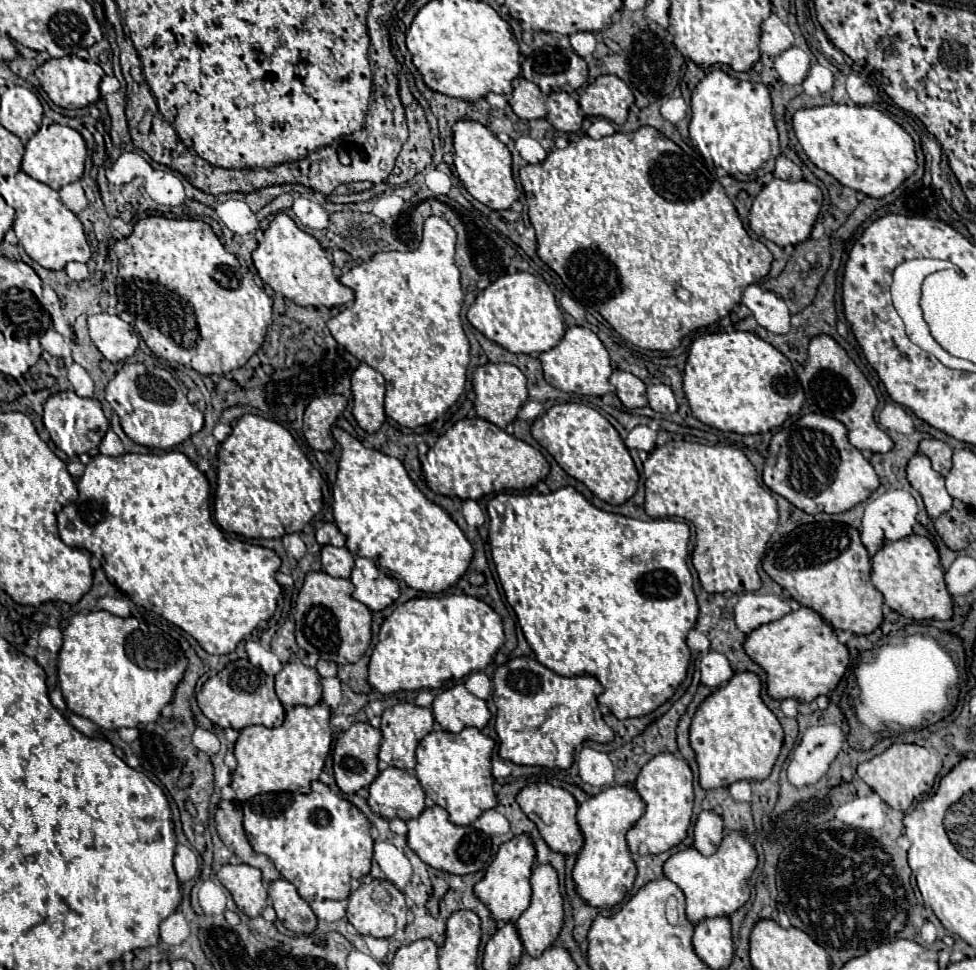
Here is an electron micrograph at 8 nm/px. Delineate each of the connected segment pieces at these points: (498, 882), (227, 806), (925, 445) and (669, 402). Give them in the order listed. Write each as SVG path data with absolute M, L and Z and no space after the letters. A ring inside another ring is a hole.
M523 833L499 847L497 857L489 865L485 877L475 885L475 895L489 907L493 919L497 921L517 921L517 917L529 907L531 903L531 869L535 863L535 843L531 835Z
M221 801L217 805L215 825L217 825L217 833L221 841L225 843L225 847L233 851L243 863L257 867L263 873L265 883L271 883L281 877L281 873L277 873L271 859L261 853L255 853L253 847L249 845L245 837L245 829L243 829L243 813L237 801Z
M923 439L923 441L919 443L919 451L931 459L933 469L935 469L937 473L941 473L941 475L947 475L947 473L949 473L951 465L953 465L953 463L951 463L953 449L951 449L947 443L943 443L943 441L939 441L939 439Z
M649 385L647 397L649 397L649 407L657 413L669 415L677 411L677 401L669 385Z

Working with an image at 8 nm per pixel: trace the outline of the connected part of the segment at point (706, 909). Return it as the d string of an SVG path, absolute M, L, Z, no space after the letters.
M743 829L725 833L717 851L709 857L701 855L695 847L677 851L663 865L665 877L677 883L687 897L687 917L691 923L699 923L707 917L731 915L749 899L749 877L757 867L757 851Z

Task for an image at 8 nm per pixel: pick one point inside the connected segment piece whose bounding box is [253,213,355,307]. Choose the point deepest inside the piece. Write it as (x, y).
(289, 260)

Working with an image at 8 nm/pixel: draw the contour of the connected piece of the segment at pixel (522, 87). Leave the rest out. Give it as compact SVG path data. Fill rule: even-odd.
M517 77L513 81L513 93L509 105L513 107L519 119L541 119L547 115L543 93L533 81L527 81L525 77Z

